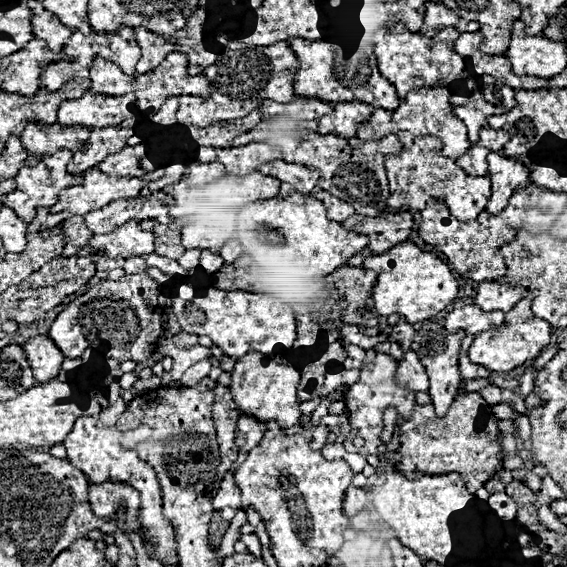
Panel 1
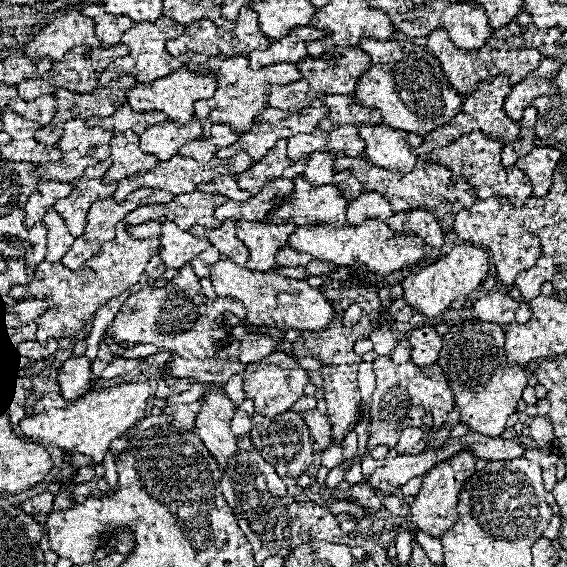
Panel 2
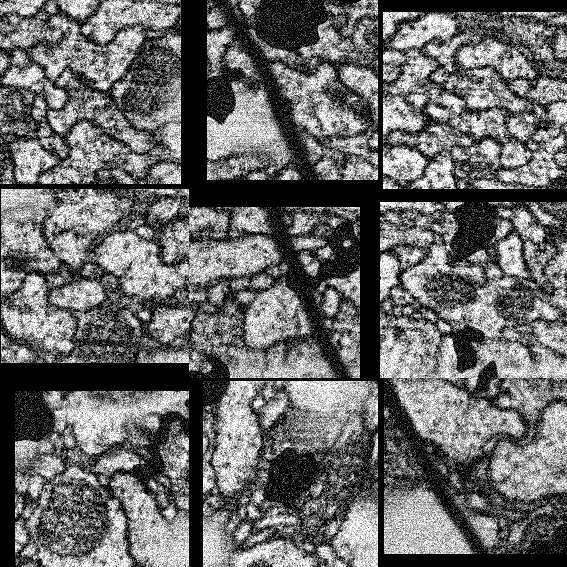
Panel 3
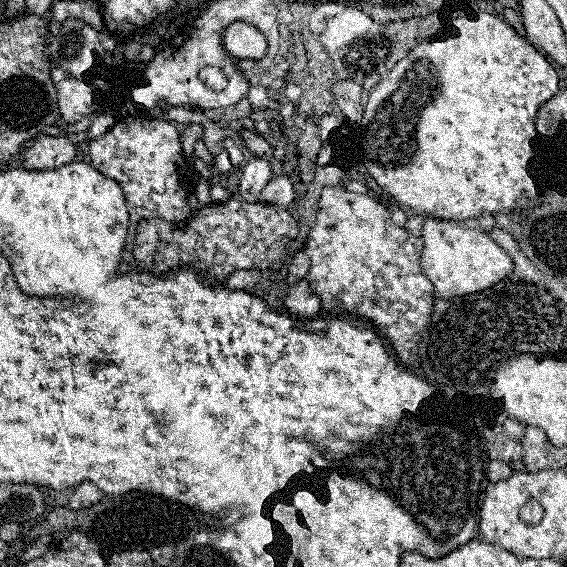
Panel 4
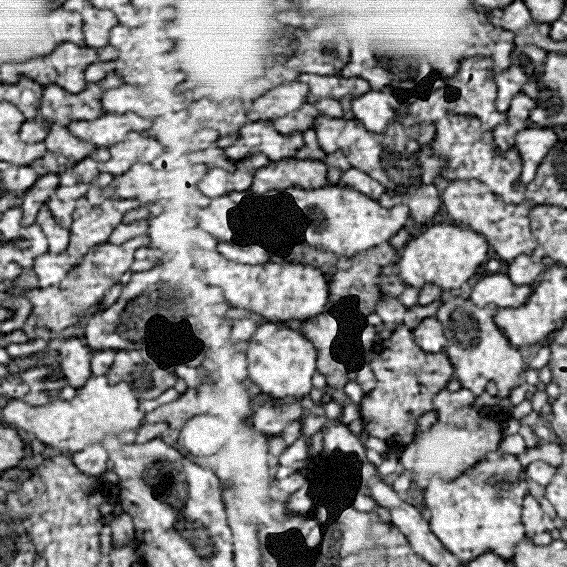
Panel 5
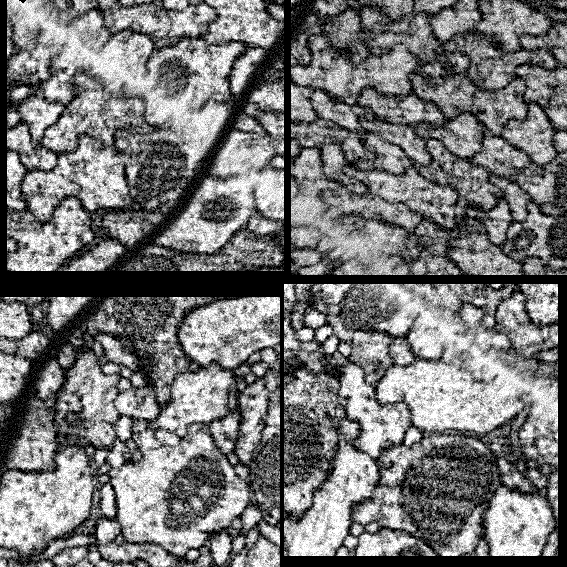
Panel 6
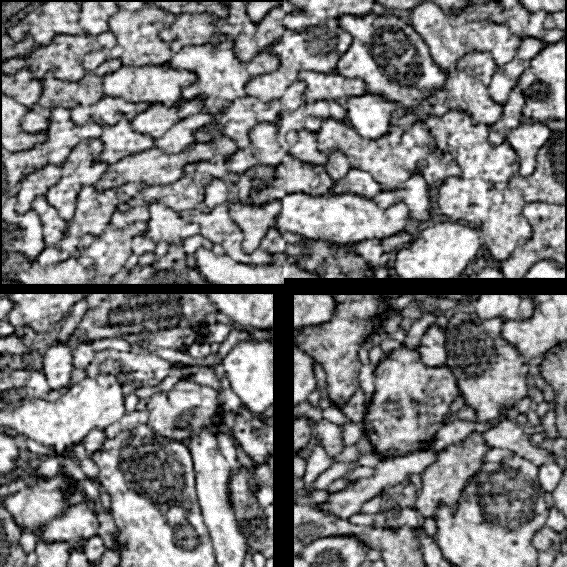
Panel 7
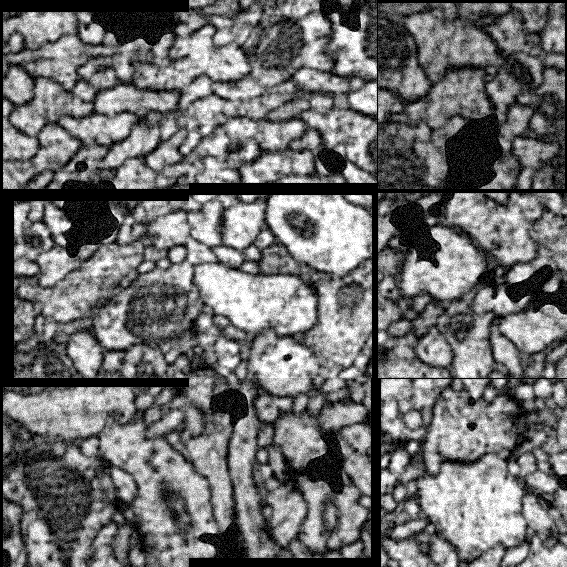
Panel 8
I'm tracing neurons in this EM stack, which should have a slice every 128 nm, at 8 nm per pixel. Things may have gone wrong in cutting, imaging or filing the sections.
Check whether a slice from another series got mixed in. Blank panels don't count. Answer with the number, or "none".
4

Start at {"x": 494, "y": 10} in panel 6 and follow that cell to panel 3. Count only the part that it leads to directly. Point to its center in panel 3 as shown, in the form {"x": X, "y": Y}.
{"x": 489, "y": 52}

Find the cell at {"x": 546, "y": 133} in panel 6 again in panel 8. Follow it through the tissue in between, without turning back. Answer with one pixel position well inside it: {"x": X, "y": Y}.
{"x": 7, "y": 143}

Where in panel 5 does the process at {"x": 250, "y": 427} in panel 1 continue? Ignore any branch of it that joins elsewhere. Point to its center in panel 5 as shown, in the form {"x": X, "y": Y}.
{"x": 271, "y": 419}

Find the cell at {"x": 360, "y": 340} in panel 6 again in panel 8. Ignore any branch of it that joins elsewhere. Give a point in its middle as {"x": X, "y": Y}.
{"x": 142, "y": 363}

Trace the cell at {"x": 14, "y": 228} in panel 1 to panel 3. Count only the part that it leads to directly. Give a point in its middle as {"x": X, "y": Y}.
{"x": 508, "y": 252}

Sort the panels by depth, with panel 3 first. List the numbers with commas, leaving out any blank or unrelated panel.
3, 2, 7, 5, 8, 1, 6

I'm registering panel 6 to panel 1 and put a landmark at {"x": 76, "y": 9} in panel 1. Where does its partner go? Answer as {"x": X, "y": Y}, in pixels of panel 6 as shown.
{"x": 415, "y": 6}

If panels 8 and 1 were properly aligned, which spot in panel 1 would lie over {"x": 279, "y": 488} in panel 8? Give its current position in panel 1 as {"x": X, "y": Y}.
{"x": 255, "y": 525}

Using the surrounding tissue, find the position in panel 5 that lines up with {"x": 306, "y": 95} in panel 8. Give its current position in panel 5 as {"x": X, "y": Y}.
{"x": 306, "y": 92}

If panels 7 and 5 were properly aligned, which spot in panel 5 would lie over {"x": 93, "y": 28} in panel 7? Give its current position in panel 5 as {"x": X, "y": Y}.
{"x": 101, "y": 46}

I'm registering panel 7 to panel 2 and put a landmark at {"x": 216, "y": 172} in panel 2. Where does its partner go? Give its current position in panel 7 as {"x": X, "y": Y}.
{"x": 210, "y": 163}

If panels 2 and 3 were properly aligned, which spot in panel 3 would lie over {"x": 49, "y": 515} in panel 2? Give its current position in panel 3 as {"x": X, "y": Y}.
{"x": 500, "y": 510}

